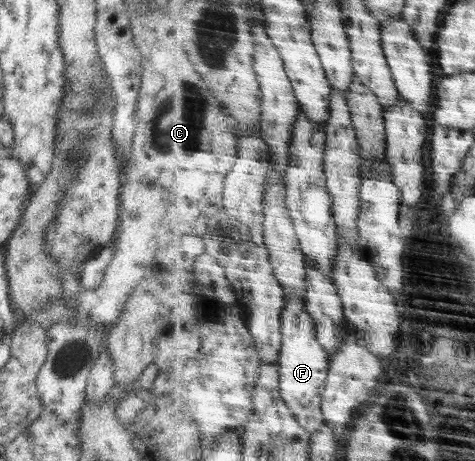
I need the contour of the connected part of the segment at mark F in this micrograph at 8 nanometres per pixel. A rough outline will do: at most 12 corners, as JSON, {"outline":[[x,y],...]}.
{"outline":[[285,289],[280,393],[316,433],[332,366],[304,295]]}

